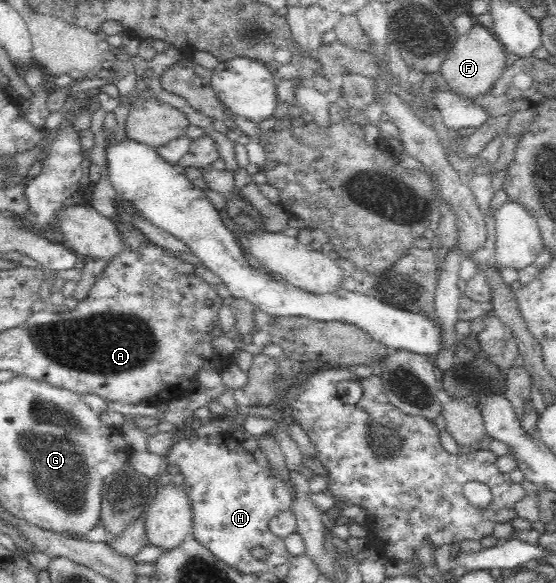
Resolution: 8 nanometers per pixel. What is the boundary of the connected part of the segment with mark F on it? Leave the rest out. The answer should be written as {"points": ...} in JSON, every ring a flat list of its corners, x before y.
{"points":[[478,24,474,25,465,35,458,37,448,57,442,62,440,72,453,91,464,98,474,98,481,95,480,93,486,93,494,82,502,77,510,59,494,33]]}

